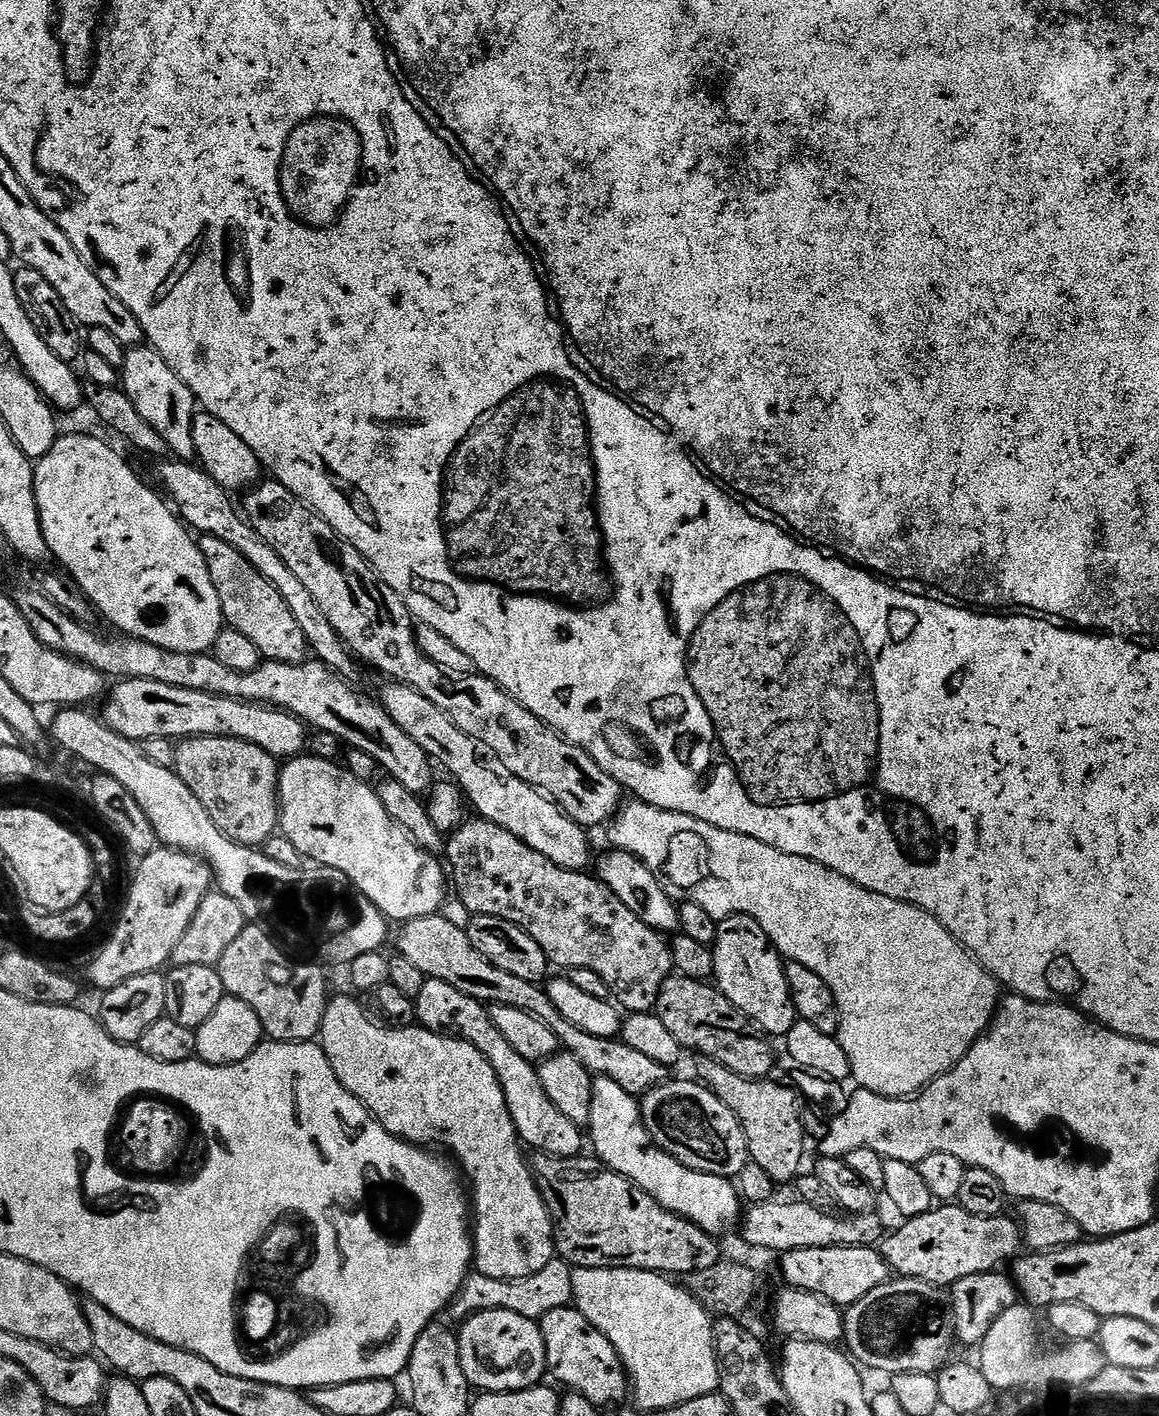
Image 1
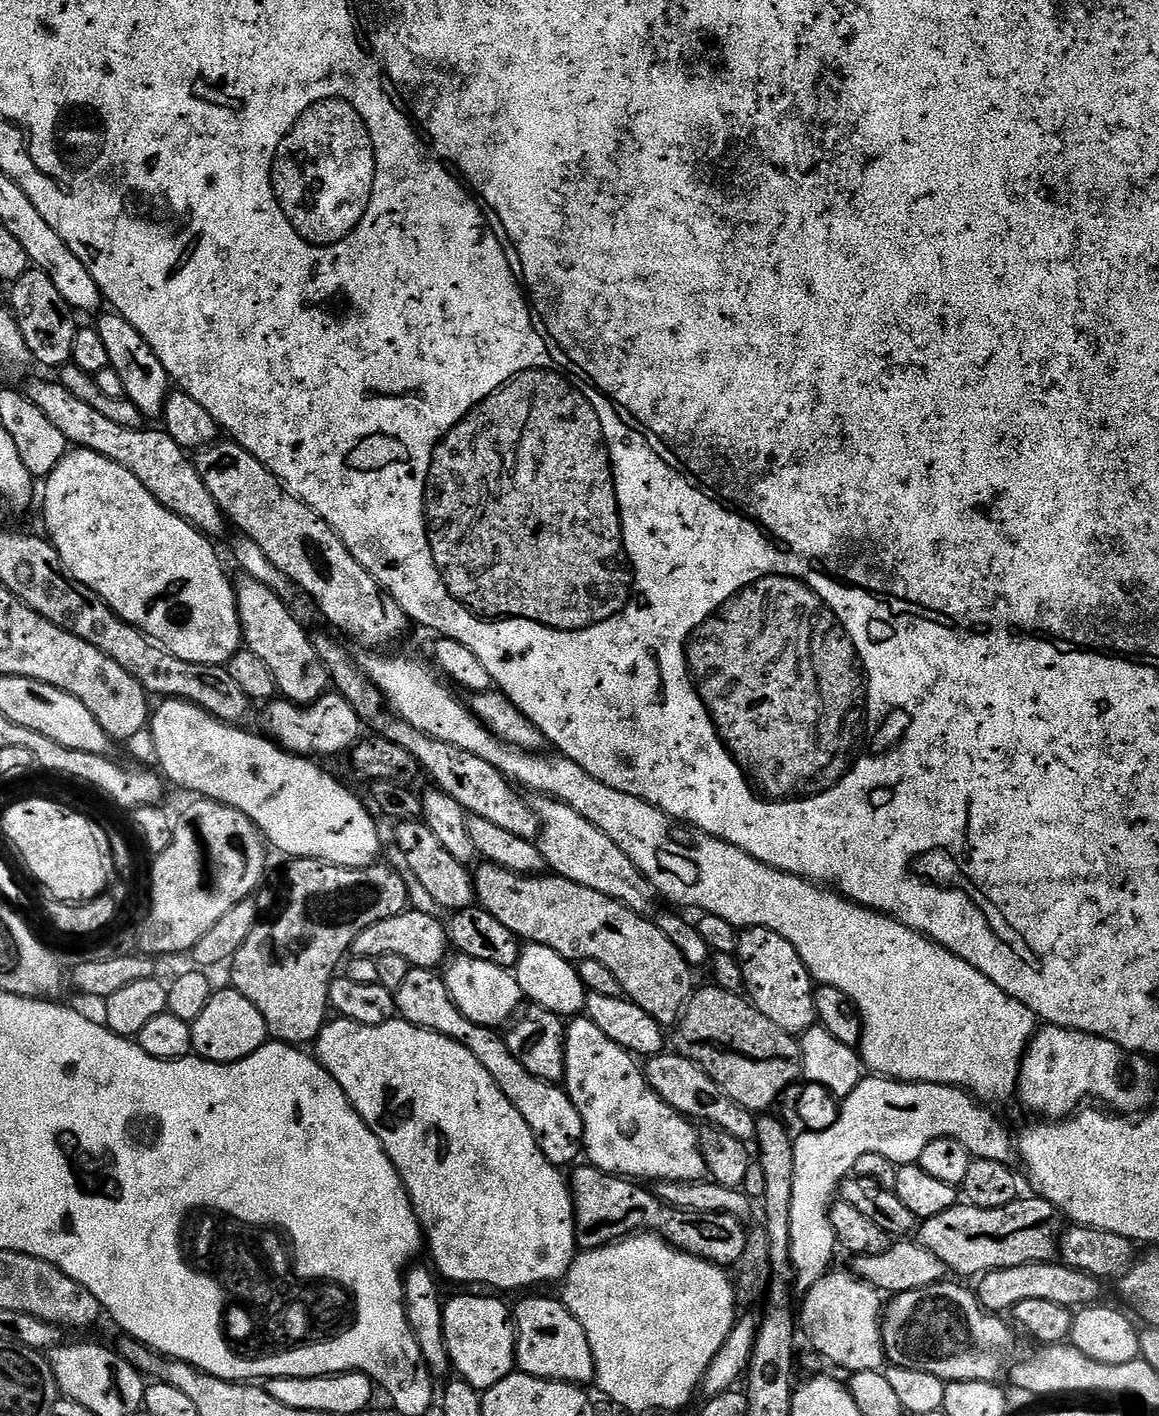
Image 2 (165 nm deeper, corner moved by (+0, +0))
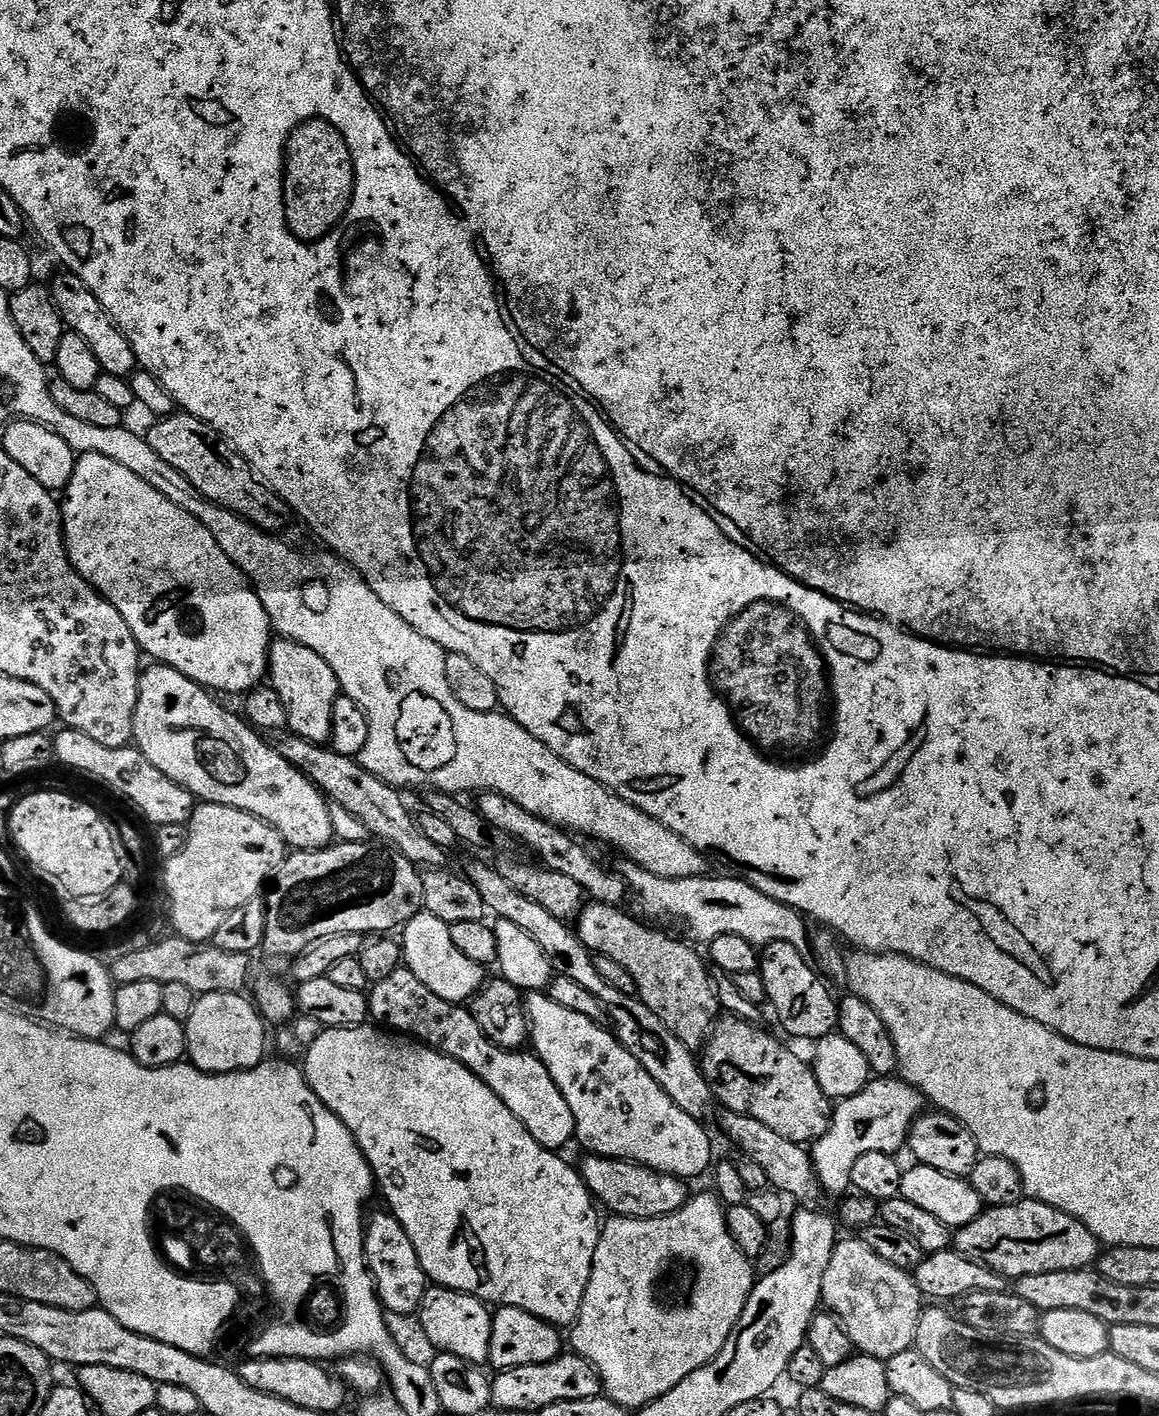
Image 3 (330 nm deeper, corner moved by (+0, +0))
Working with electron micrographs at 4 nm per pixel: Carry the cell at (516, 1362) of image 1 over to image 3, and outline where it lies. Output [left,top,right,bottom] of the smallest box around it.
[418,1286,493,1366]

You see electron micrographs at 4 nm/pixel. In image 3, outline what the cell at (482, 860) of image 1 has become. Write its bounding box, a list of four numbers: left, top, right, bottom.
[574,903,722,1054]

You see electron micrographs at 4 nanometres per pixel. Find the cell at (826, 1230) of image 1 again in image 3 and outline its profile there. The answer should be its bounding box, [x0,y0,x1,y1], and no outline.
[578,1155,690,1220]

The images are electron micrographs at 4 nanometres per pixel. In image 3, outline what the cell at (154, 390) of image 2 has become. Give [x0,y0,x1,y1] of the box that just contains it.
[50,274,138,378]

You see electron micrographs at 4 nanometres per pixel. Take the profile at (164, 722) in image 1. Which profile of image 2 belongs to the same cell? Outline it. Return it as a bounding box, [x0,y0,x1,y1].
[260,690,362,758]

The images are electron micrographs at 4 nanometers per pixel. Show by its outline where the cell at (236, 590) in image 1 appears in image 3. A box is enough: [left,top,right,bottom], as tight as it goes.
[267,638,342,745]

